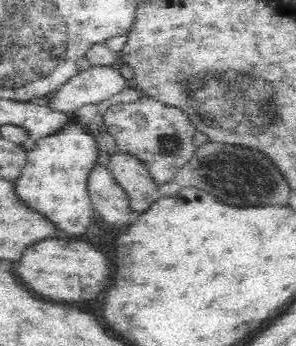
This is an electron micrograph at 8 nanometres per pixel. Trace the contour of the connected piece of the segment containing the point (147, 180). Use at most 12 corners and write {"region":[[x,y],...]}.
{"region":[[117,151],[106,167],[126,193],[130,212],[161,197],[148,169]]}

